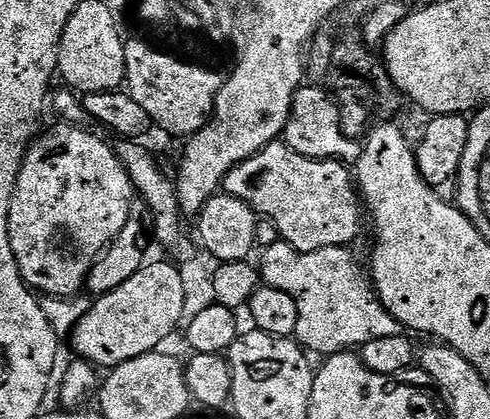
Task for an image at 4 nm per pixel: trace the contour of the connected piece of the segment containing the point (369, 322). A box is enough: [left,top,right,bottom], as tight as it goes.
[261,241,403,357]

